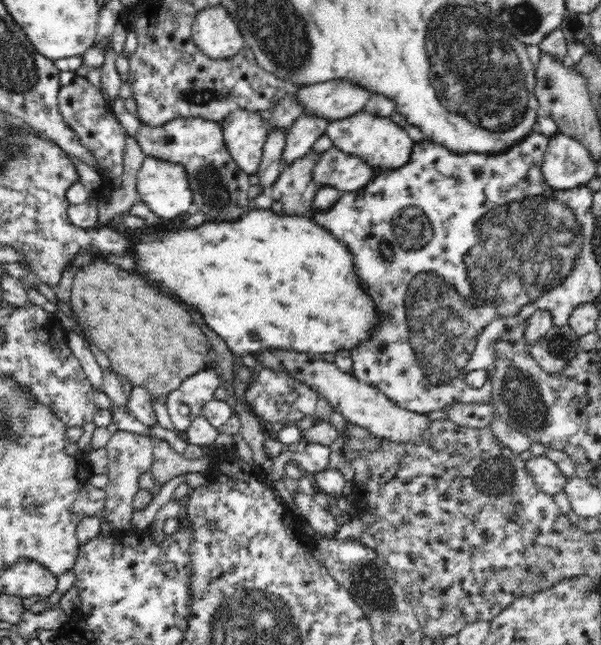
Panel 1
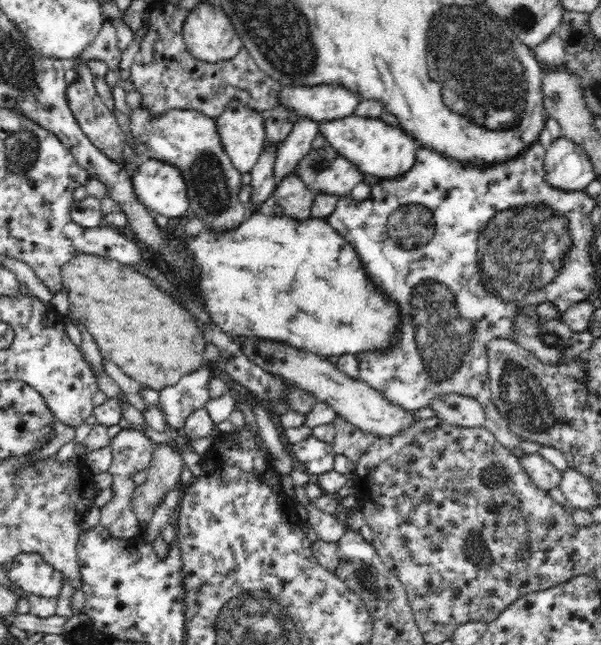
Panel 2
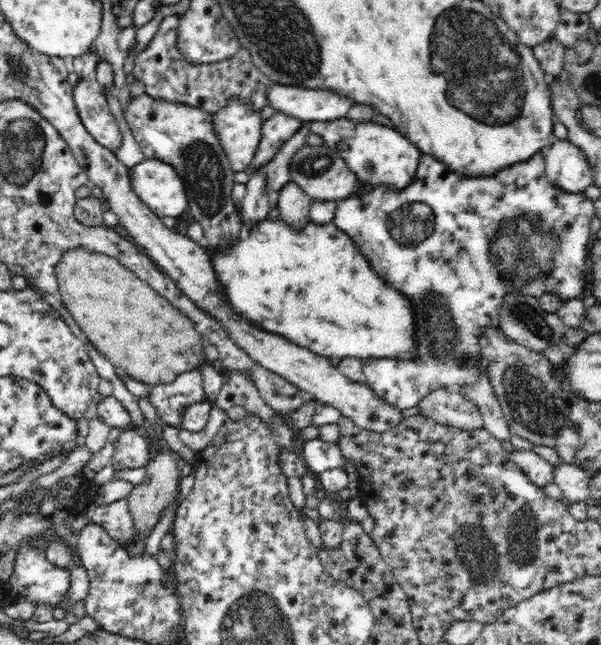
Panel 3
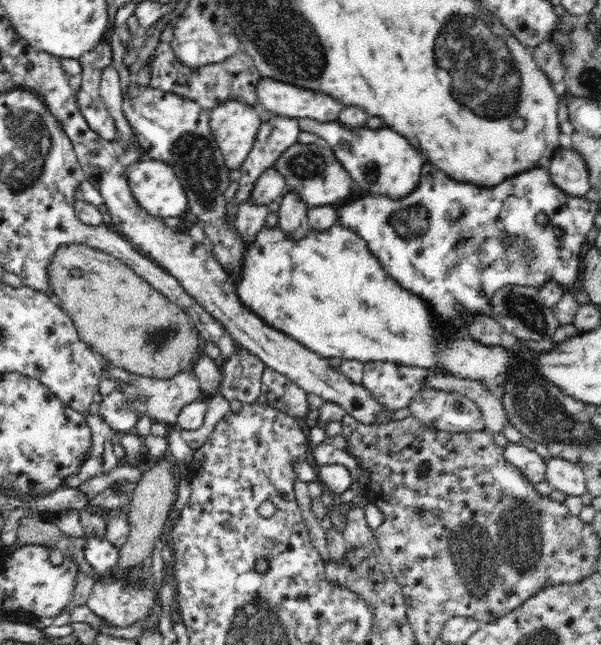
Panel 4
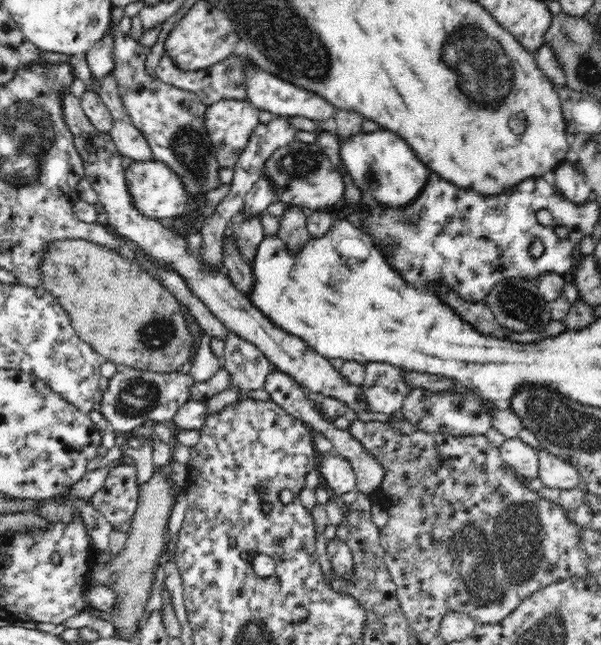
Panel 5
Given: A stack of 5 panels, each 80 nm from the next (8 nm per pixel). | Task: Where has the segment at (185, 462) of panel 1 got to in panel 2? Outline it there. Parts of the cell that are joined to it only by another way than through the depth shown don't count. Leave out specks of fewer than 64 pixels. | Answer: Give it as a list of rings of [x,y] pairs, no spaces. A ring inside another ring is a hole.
[[[171,443],[155,446],[147,478],[135,488],[131,505],[139,522],[149,522],[156,510],[156,504],[179,484],[182,471],[186,468],[184,459]]]

